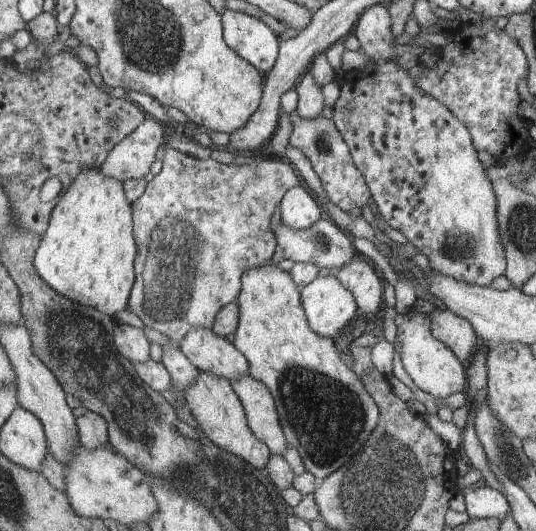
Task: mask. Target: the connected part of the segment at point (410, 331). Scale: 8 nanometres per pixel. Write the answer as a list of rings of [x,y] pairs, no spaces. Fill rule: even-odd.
[[[414,313],[409,321],[398,327],[396,334],[403,345],[402,365],[418,388],[431,394],[437,400],[449,398],[457,393],[468,393],[467,367],[450,347],[433,334],[429,315]]]

